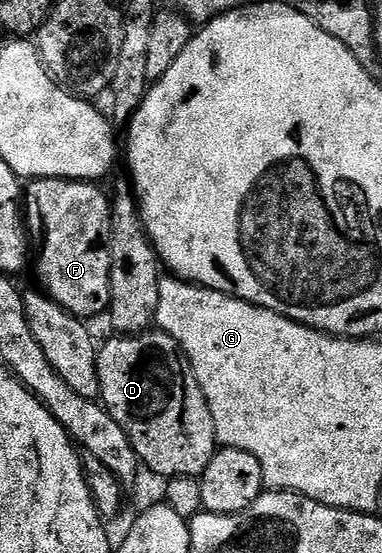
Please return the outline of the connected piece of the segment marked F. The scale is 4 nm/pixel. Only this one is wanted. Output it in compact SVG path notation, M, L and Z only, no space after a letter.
M51 176L34 178L25 185L24 188L24 219L29 235L36 241L36 264L38 260L38 280L41 291L47 296L51 296L64 310L68 310L72 315L79 318L91 318L107 311L110 306L110 279L112 278L112 218L110 217L110 196L102 193L97 183L85 180L57 180Z

